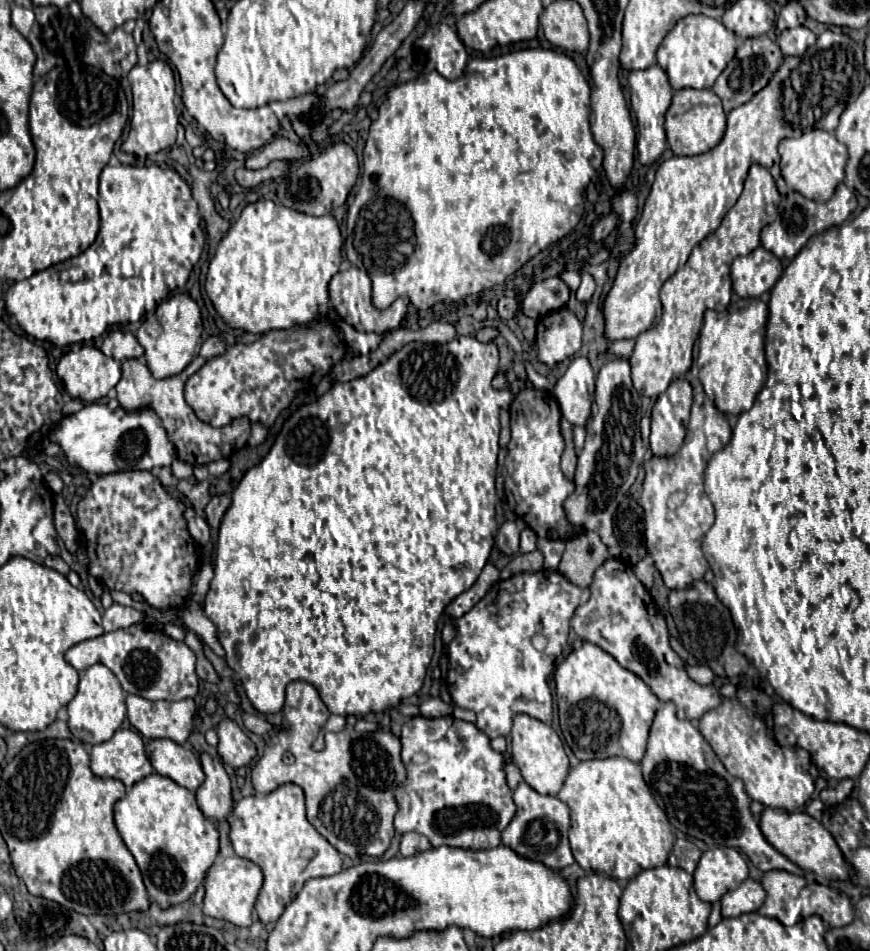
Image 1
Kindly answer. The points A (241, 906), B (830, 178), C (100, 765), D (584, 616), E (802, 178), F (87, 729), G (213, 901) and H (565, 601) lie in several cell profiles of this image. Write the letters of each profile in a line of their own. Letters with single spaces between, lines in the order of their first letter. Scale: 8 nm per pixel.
A G
B E
C
D
F
H

